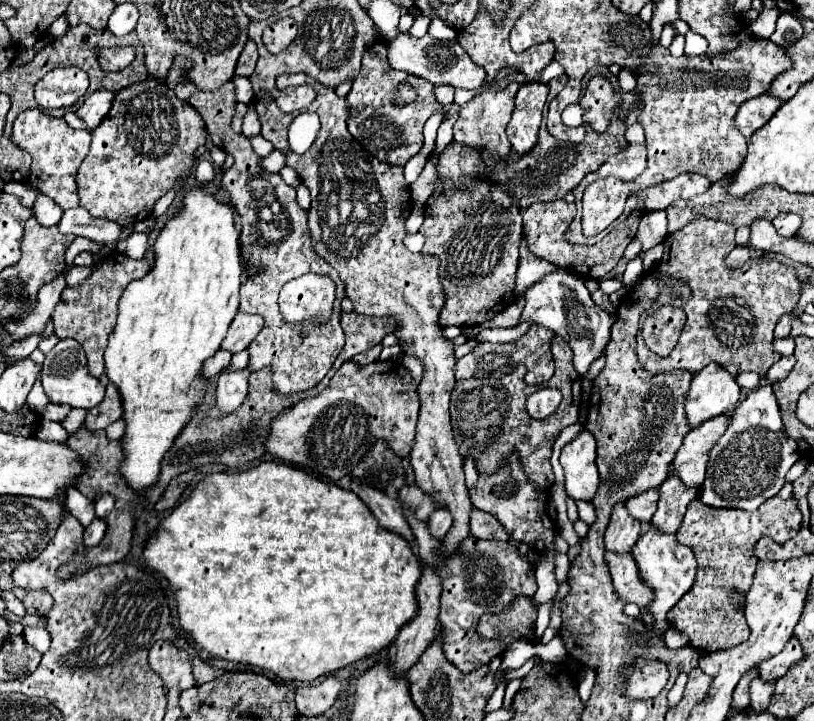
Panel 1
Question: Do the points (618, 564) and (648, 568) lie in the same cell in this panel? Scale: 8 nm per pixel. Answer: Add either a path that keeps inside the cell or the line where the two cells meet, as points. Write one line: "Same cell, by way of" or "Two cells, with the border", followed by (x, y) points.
Two cells, with the border (631, 552), (632, 558), (635, 559), (639, 570), (640, 582), (643, 582), (644, 586), (652, 590), (652, 599), (647, 606)

